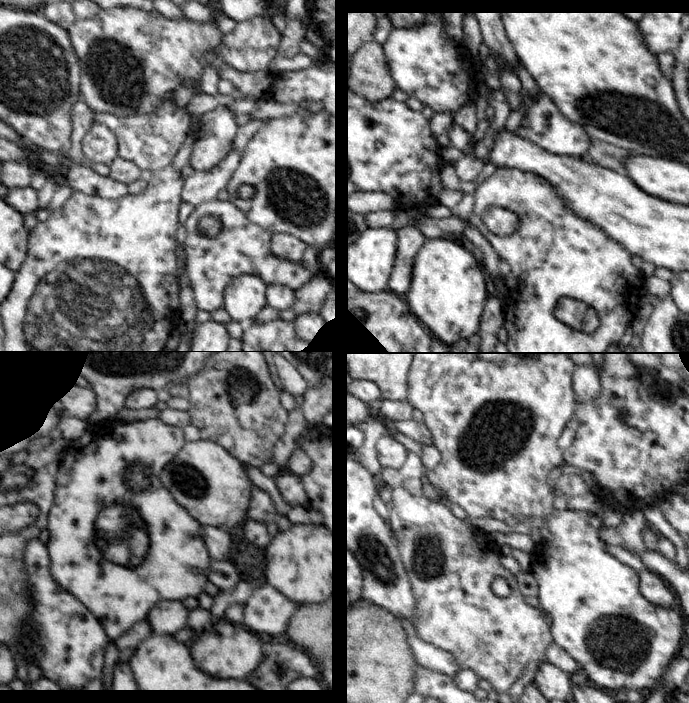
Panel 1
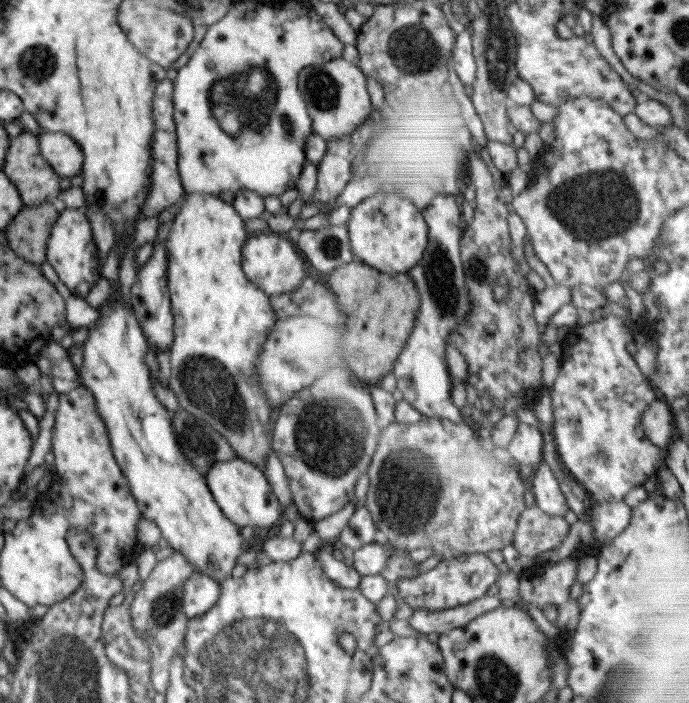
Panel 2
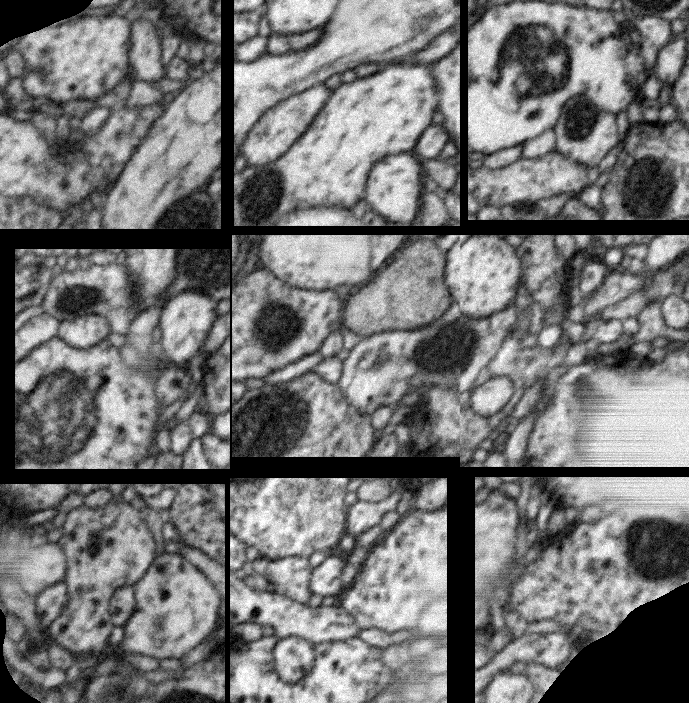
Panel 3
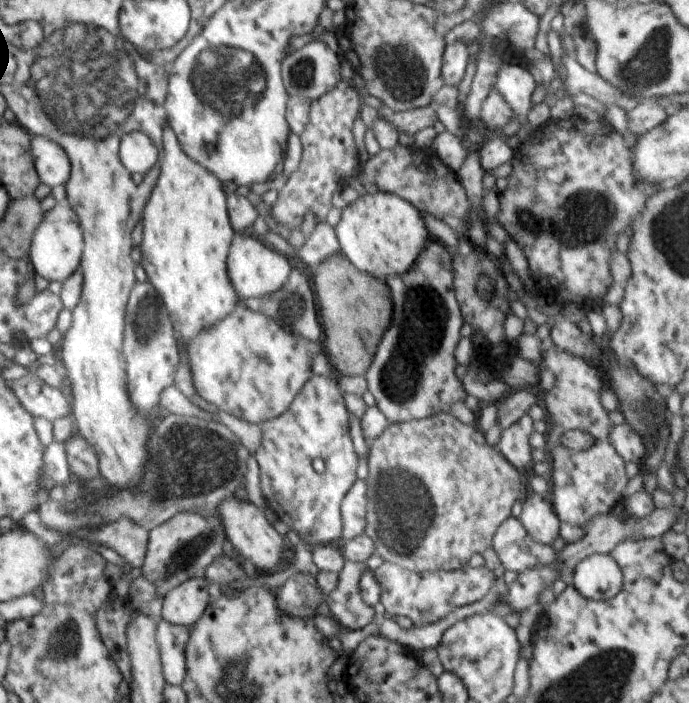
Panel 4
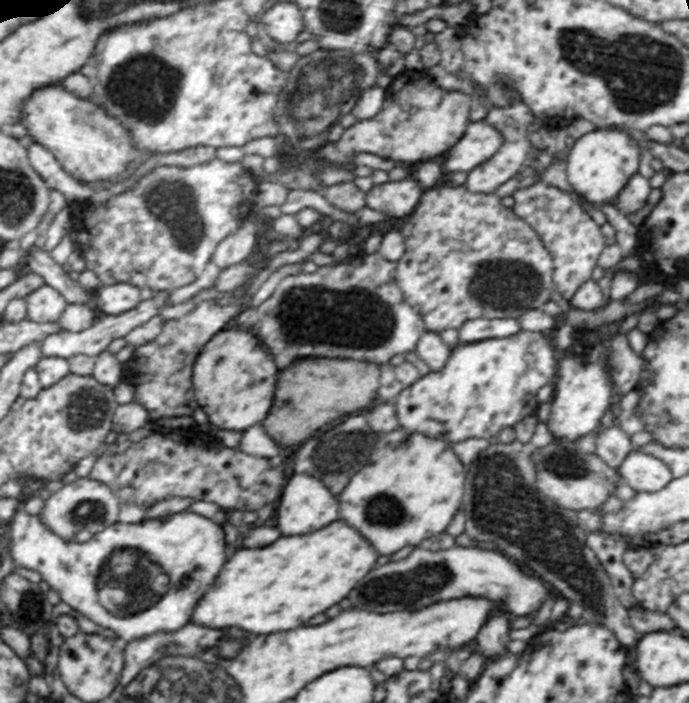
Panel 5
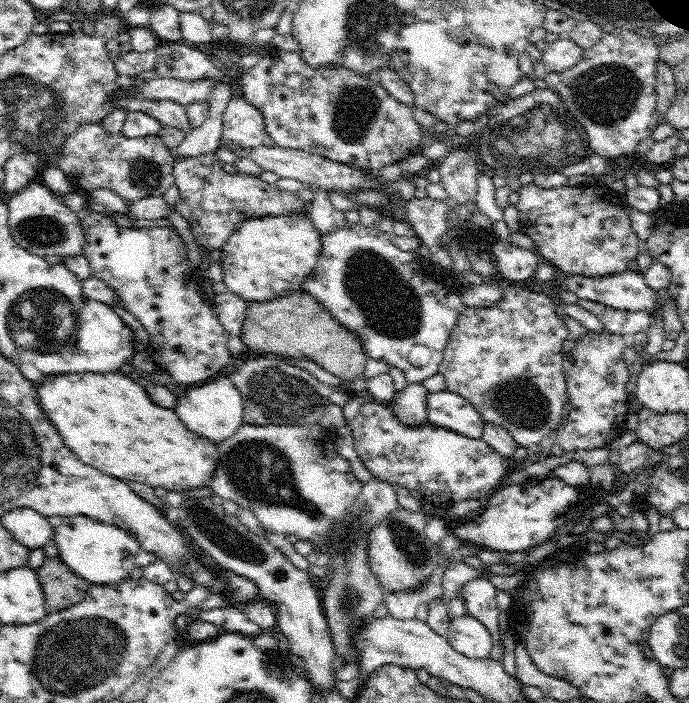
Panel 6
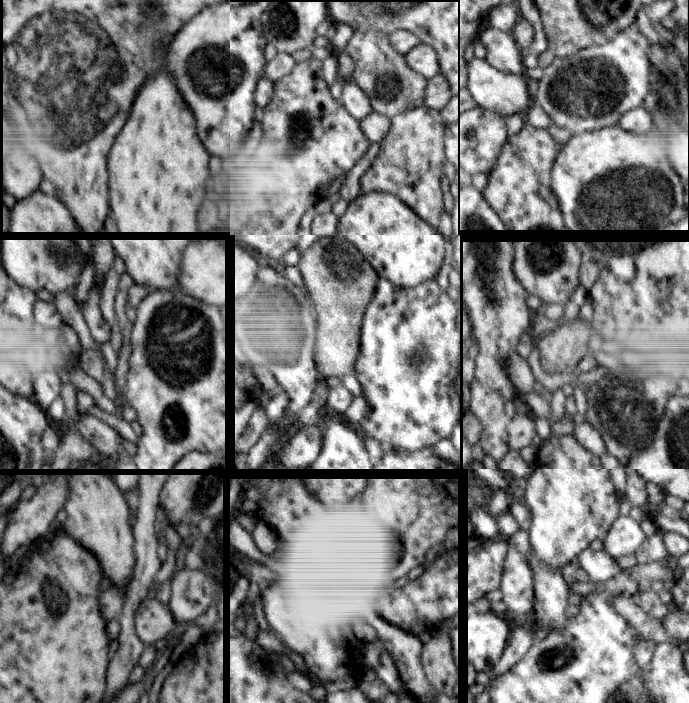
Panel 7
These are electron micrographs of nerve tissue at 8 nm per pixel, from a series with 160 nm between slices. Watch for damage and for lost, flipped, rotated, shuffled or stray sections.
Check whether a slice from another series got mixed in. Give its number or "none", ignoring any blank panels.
none

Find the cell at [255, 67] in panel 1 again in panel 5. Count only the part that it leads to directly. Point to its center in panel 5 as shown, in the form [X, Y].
[513, 120]

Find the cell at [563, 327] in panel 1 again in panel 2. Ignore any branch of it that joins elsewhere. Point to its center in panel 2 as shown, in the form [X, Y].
[36, 565]

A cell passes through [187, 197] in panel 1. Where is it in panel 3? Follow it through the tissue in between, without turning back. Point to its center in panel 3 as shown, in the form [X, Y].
[240, 604]

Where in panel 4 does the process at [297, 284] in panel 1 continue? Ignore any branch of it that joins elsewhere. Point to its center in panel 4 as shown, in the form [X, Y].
[394, 685]

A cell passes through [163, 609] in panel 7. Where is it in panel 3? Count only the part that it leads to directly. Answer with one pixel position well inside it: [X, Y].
[82, 333]

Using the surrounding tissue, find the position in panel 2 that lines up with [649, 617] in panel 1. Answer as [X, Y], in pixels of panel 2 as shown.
[648, 436]

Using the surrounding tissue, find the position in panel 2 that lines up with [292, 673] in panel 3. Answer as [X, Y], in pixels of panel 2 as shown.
[614, 589]

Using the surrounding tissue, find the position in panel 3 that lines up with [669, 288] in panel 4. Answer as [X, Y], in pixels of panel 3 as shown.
[603, 557]

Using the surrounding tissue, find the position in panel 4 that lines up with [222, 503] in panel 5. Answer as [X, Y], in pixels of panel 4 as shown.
[269, 188]

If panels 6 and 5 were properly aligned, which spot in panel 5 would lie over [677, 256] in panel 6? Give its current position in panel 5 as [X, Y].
[509, 72]

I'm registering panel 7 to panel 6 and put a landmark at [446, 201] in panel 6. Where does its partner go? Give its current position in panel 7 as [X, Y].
[529, 368]

